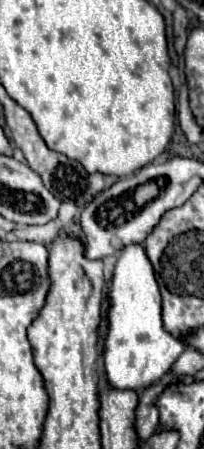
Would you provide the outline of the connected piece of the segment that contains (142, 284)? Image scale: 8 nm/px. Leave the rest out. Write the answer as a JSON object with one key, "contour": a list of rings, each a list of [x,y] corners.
{"contour":[[[134,243],[122,249],[120,259],[116,261],[114,273],[112,273],[112,281],[110,281],[110,309],[108,309],[108,333],[106,333],[106,343],[104,343],[104,369],[106,369],[106,377],[110,381],[112,387],[118,389],[134,389],[140,391],[144,389],[144,385],[152,385],[156,383],[172,365],[174,361],[180,357],[180,353],[184,351],[184,343],[176,337],[172,337],[170,333],[166,333],[166,329],[162,327],[162,299],[156,277],[154,277],[154,269],[152,263],[146,255],[144,245]]]}

